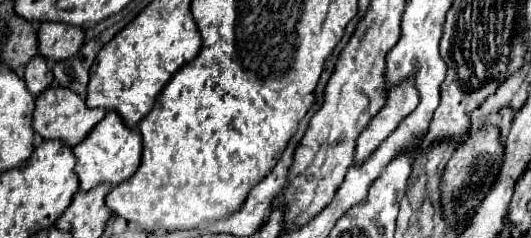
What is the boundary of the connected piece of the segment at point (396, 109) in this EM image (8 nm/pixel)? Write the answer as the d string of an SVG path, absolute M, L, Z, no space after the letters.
M405 80L405 84L397 84L397 88L391 88L387 104L373 116L373 120L363 128L361 136L357 138L355 146L355 162L365 160L381 140L385 140L397 124L417 108L417 88L413 88L413 80Z

